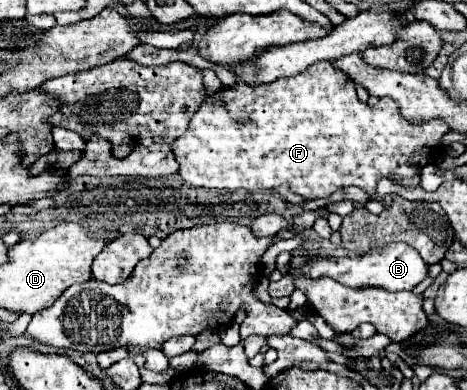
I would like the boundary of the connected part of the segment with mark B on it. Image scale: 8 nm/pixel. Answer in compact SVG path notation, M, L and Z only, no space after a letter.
M392 243L386 249L378 249L372 255L362 255L362 257L318 257L318 259L308 261L302 269L294 269L294 271L310 279L320 279L322 275L326 275L354 289L380 287L386 291L410 291L422 279L428 277L428 265L406 243Z

